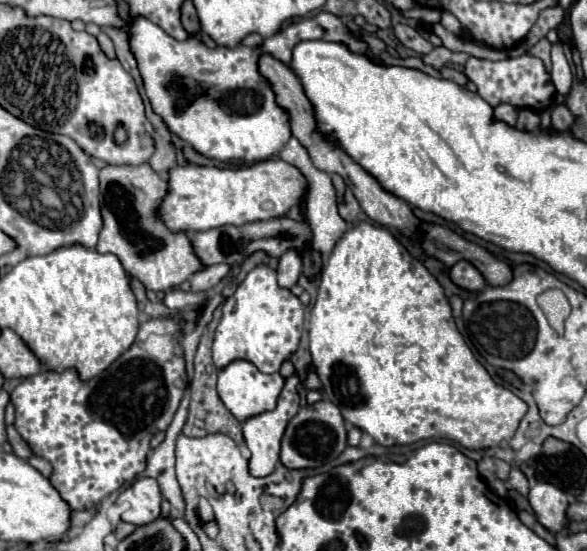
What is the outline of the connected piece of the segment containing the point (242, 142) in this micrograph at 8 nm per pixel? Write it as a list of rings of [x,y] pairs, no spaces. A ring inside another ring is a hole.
[[[137,18],[133,22],[129,48],[137,58],[153,110],[165,120],[171,132],[203,156],[221,162],[261,162],[279,154],[279,150],[289,142],[289,112],[285,112],[285,108],[277,108],[269,80],[261,80],[261,72],[257,72],[257,48],[245,48],[243,44],[237,48],[209,48],[195,38],[179,42],[147,18]]]

